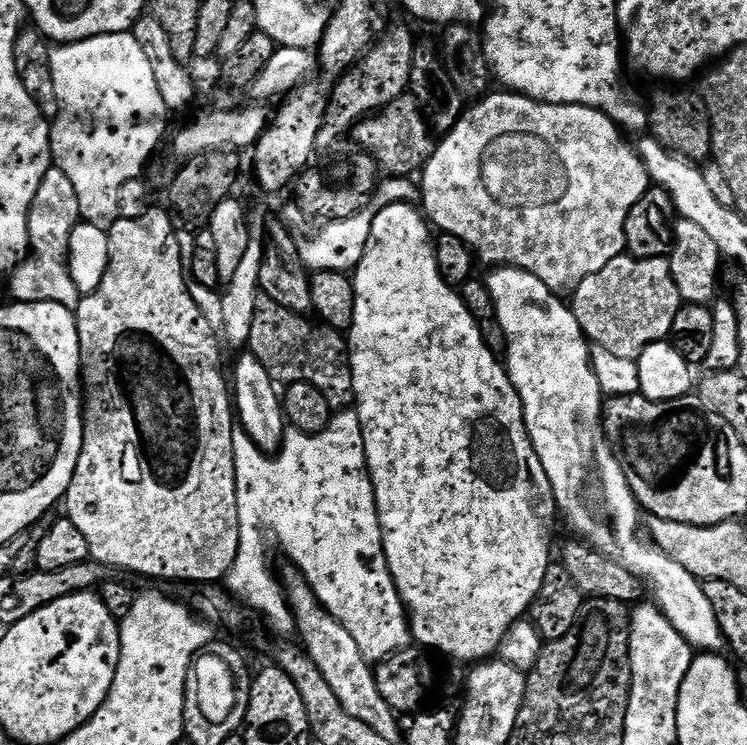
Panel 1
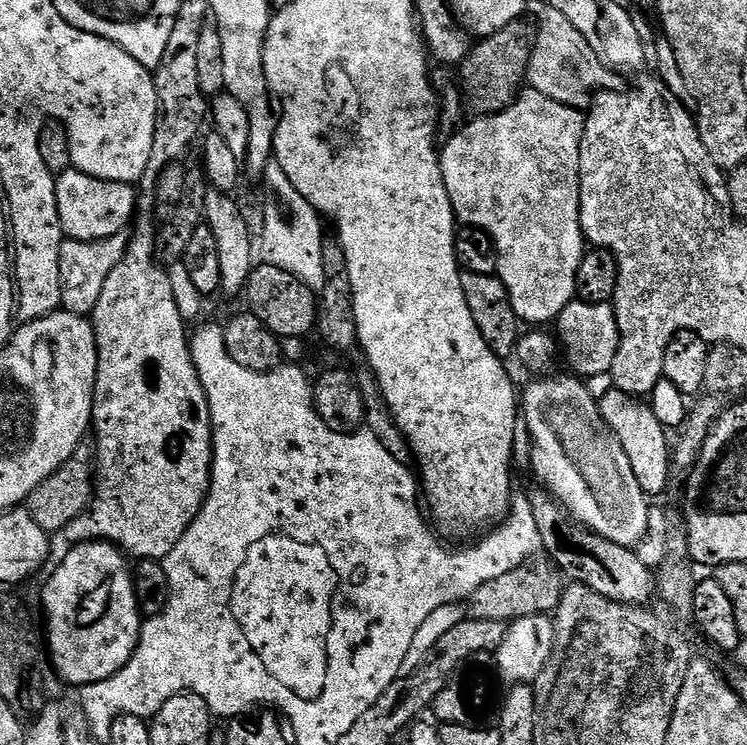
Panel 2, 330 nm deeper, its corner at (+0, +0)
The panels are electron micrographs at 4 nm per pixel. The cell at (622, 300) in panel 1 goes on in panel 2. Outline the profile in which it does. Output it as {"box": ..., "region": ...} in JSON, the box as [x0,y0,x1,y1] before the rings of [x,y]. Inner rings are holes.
{"box":[556,298,620,378],"region":[[[574,298],[556,321],[556,334],[564,357],[575,375],[590,378],[604,377],[611,373],[614,357],[620,345],[620,331],[617,328],[615,307],[607,301],[587,301]]]}

